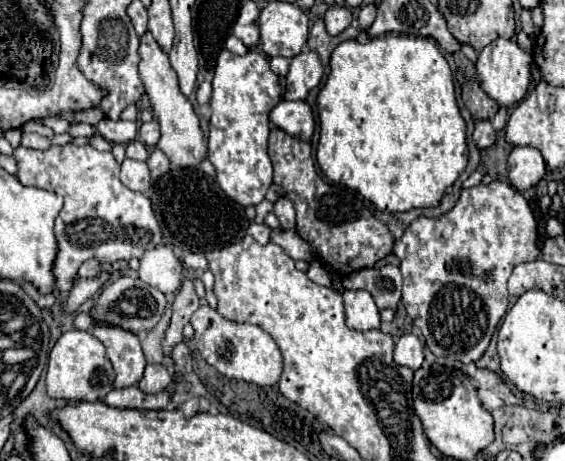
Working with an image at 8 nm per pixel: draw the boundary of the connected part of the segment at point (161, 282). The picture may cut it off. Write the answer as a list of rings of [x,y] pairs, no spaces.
[[[161,244],[143,254],[139,278],[163,294],[173,294],[181,286],[183,266],[171,248]]]

